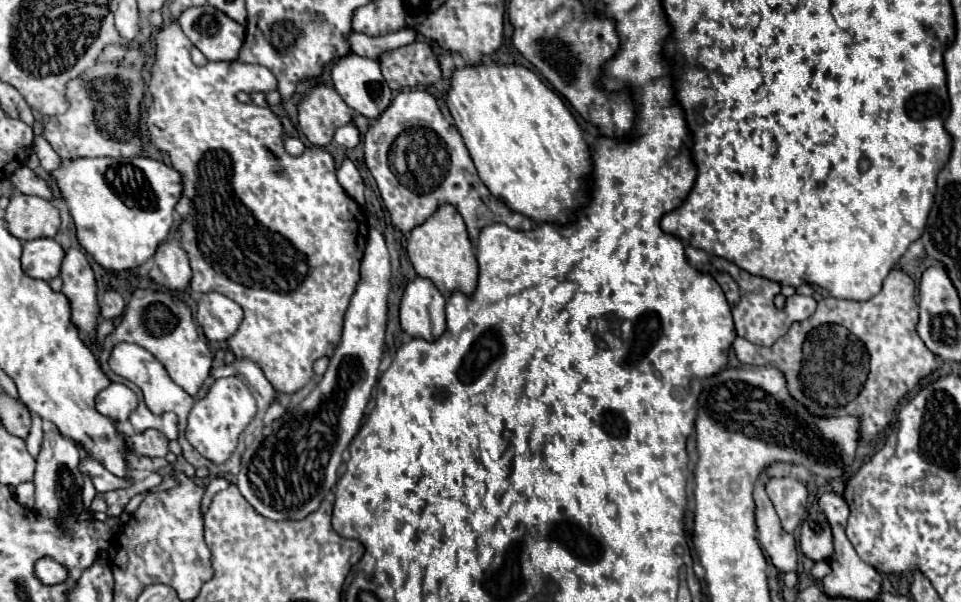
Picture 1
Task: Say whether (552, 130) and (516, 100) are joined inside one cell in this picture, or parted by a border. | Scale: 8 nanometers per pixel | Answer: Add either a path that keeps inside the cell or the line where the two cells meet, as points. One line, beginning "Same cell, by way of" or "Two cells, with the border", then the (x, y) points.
Same cell, by way of (546, 130), (538, 109)

